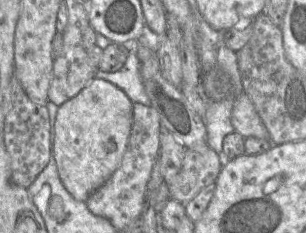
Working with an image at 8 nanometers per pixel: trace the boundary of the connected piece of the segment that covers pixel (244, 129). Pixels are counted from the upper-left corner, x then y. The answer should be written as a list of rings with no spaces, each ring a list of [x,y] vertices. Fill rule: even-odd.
[[[245,92],[236,97],[234,101],[231,122],[234,130],[244,138],[256,137],[269,140],[269,132]]]

